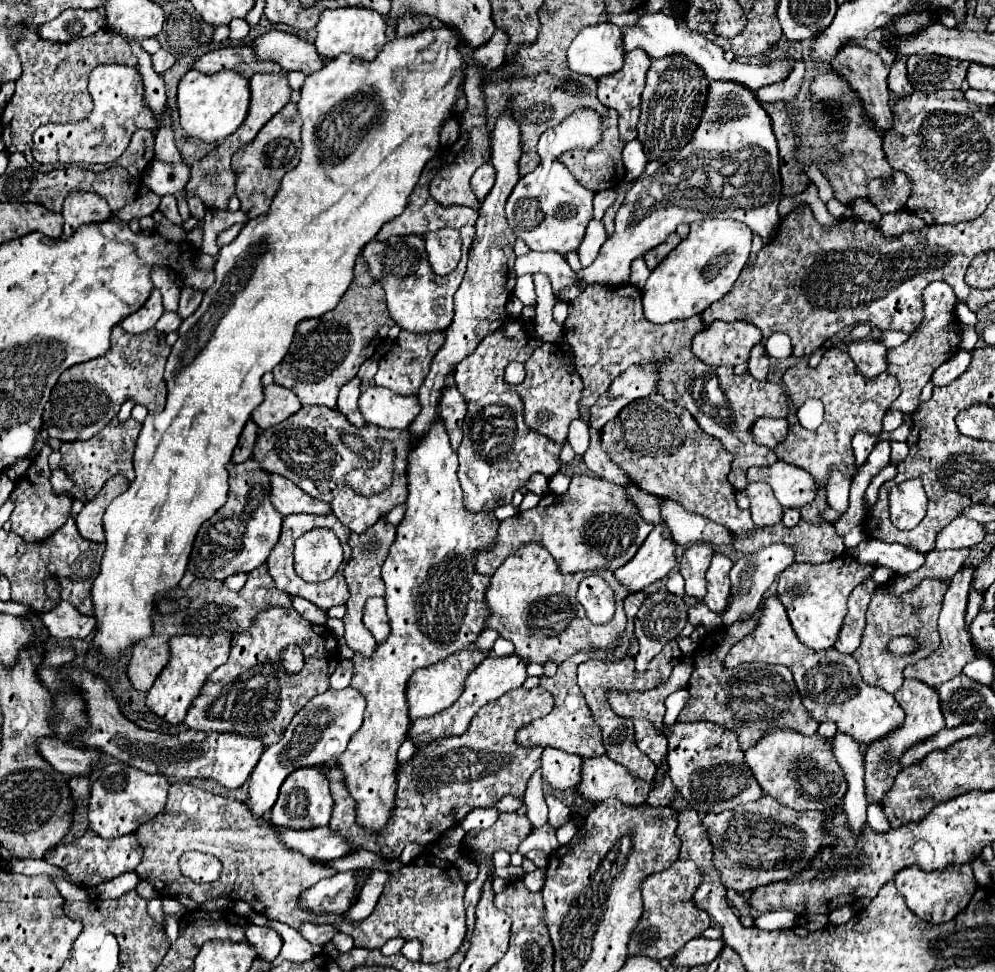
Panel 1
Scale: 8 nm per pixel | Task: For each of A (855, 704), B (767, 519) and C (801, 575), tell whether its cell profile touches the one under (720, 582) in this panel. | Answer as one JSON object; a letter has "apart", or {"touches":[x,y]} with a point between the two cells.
{"A":"apart","B":"apart","C":"apart"}

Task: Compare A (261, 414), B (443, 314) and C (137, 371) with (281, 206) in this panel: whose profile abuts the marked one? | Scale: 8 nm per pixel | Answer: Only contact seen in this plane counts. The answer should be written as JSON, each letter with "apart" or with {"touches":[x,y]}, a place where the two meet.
{"A":{"touches":[260,403]},"B":{"touches":[365,245]},"C":{"touches":[165,383]}}

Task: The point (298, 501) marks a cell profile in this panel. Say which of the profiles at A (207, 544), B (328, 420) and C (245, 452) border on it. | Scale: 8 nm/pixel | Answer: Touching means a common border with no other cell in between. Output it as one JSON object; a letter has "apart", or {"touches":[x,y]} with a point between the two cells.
{"A":{"touches":[271,500]},"B":{"touches":[303,490]},"C":"apart"}

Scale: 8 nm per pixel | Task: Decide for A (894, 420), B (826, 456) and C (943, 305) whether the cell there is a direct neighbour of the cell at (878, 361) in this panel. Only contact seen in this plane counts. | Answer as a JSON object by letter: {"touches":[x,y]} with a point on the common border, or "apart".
{"A":"apart","B":{"touches":[860,371]},"C":{"touches":[885,359]}}

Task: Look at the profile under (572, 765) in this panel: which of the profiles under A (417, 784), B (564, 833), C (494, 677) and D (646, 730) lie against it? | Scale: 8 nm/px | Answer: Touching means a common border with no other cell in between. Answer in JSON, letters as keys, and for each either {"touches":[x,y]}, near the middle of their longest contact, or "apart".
{"A":{"touches":[540,758]},"B":"apart","C":"apart","D":"apart"}

